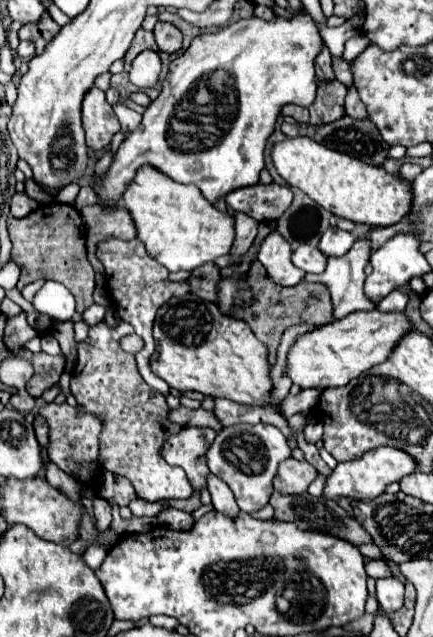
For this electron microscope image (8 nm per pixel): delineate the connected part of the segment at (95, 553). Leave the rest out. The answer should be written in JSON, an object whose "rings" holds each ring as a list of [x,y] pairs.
{"rings":[[[93,544],[93,546],[89,546],[87,552],[83,554],[83,560],[85,560],[85,564],[89,564],[93,570],[97,570],[97,568],[101,566],[101,562],[105,560],[105,554],[107,554],[107,550],[105,550],[101,544]]]}

